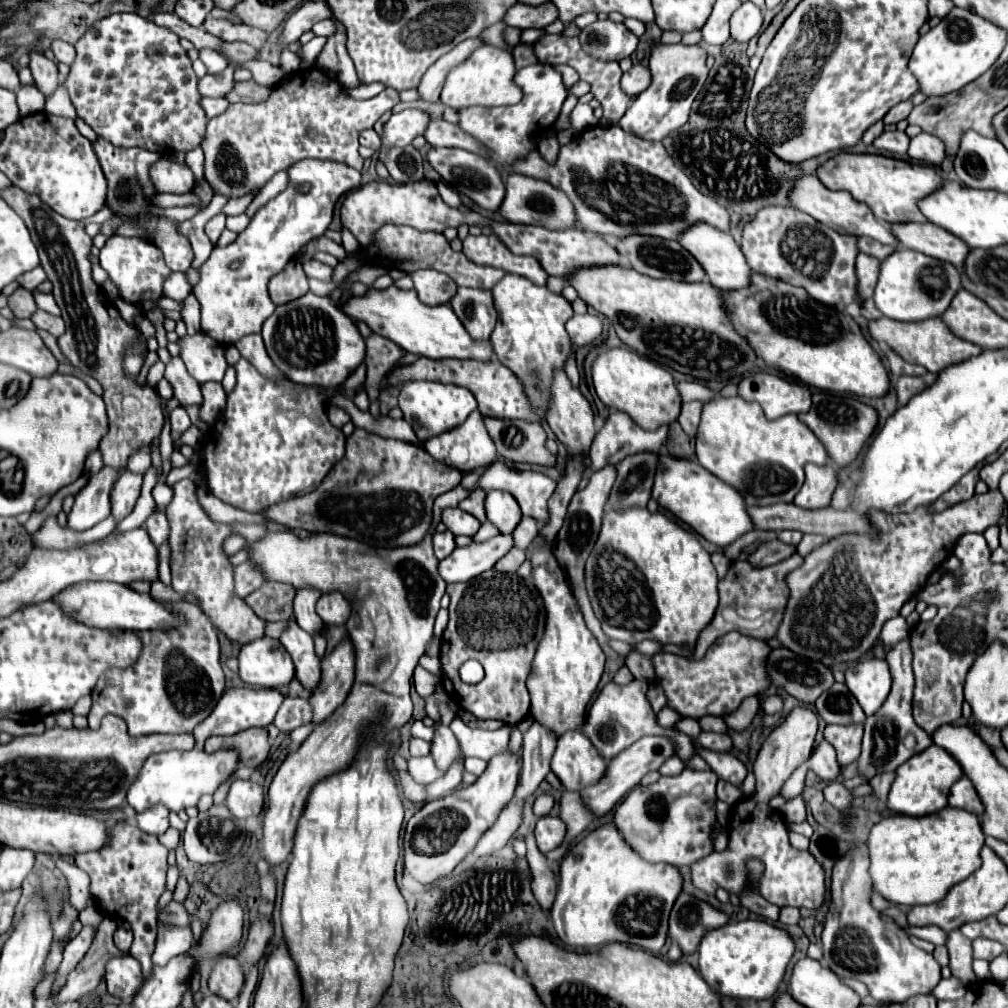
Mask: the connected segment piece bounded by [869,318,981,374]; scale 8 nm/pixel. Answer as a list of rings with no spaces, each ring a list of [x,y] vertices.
[[[879,318],[879,320],[869,322],[869,334],[875,342],[889,346],[903,360],[921,364],[933,374],[941,372],[943,368],[947,368],[951,364],[959,364],[971,356],[981,354],[979,346],[965,342],[965,340],[957,340],[949,332],[949,328],[941,322],[941,318],[931,318],[931,320],[923,320],[923,322],[897,322],[897,320],[889,320],[889,318]]]

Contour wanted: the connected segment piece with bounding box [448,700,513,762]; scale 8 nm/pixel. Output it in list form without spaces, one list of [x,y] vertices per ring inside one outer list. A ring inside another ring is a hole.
[[[452,700],[448,703],[450,709],[455,713],[455,720],[451,722],[451,730],[459,738],[465,756],[475,756],[475,758],[481,758],[481,760],[489,762],[493,756],[497,756],[497,754],[501,754],[501,752],[507,750],[507,744],[509,744],[509,738],[511,738],[511,730],[513,730],[511,726],[501,726],[495,732],[469,728],[459,718],[459,706]]]

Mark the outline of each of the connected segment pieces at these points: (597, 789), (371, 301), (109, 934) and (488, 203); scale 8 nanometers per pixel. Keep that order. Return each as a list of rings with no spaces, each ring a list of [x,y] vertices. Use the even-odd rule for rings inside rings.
[[[645,736],[641,740],[637,740],[635,744],[631,744],[627,750],[623,750],[619,756],[615,756],[609,766],[607,766],[607,776],[595,784],[595,786],[589,786],[585,790],[581,790],[581,796],[583,800],[587,802],[587,806],[593,810],[595,818],[601,818],[603,814],[607,814],[617,802],[623,800],[623,796],[633,790],[635,786],[639,786],[641,778],[651,772],[651,770],[659,770],[661,764],[665,760],[669,760],[671,756],[675,756],[675,744],[671,738],[665,738],[665,736]]]
[[[389,286],[385,290],[369,288],[365,296],[349,296],[341,310],[355,322],[365,322],[375,334],[393,340],[403,350],[411,354],[421,354],[433,360],[439,358],[473,358],[489,360],[491,342],[473,342],[463,330],[459,318],[453,314],[451,306],[427,306],[417,298],[415,290],[399,290]]]
[[[103,918],[89,952],[69,974],[67,984],[53,998],[53,1002],[71,1002],[71,1000],[81,1000],[83,996],[89,996],[103,980],[105,964],[115,956],[127,956],[127,954],[129,952],[121,952],[113,944],[113,920]]]
[[[431,148],[427,154],[427,160],[453,190],[469,196],[481,208],[497,212],[497,208],[501,206],[501,202],[505,198],[505,184],[503,184],[499,170],[493,164],[489,164],[485,158],[481,158],[479,154],[473,154],[473,152],[459,150],[459,148]]]

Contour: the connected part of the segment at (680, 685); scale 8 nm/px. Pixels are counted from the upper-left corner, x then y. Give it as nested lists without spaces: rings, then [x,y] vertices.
[[[729,632],[719,638],[705,654],[703,660],[687,660],[675,654],[655,654],[657,682],[665,688],[669,708],[681,716],[703,718],[707,714],[731,714],[739,708],[743,698],[763,694],[771,680],[767,674],[767,656],[771,648],[765,640],[757,640],[739,632]]]

